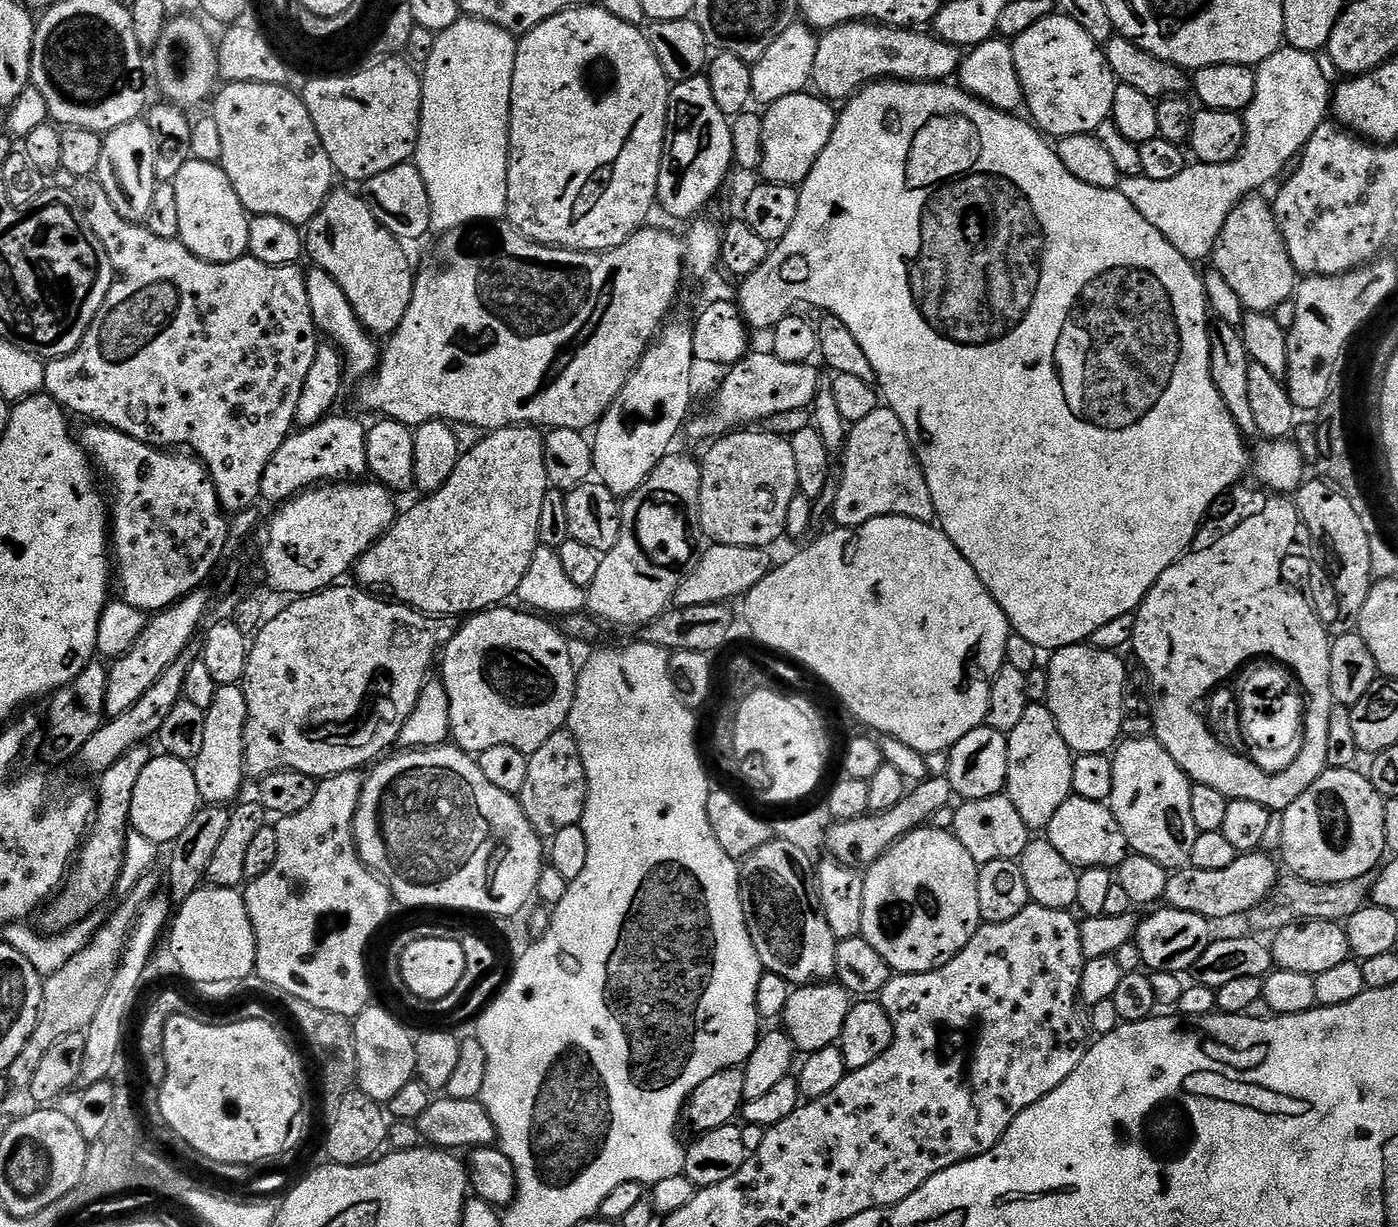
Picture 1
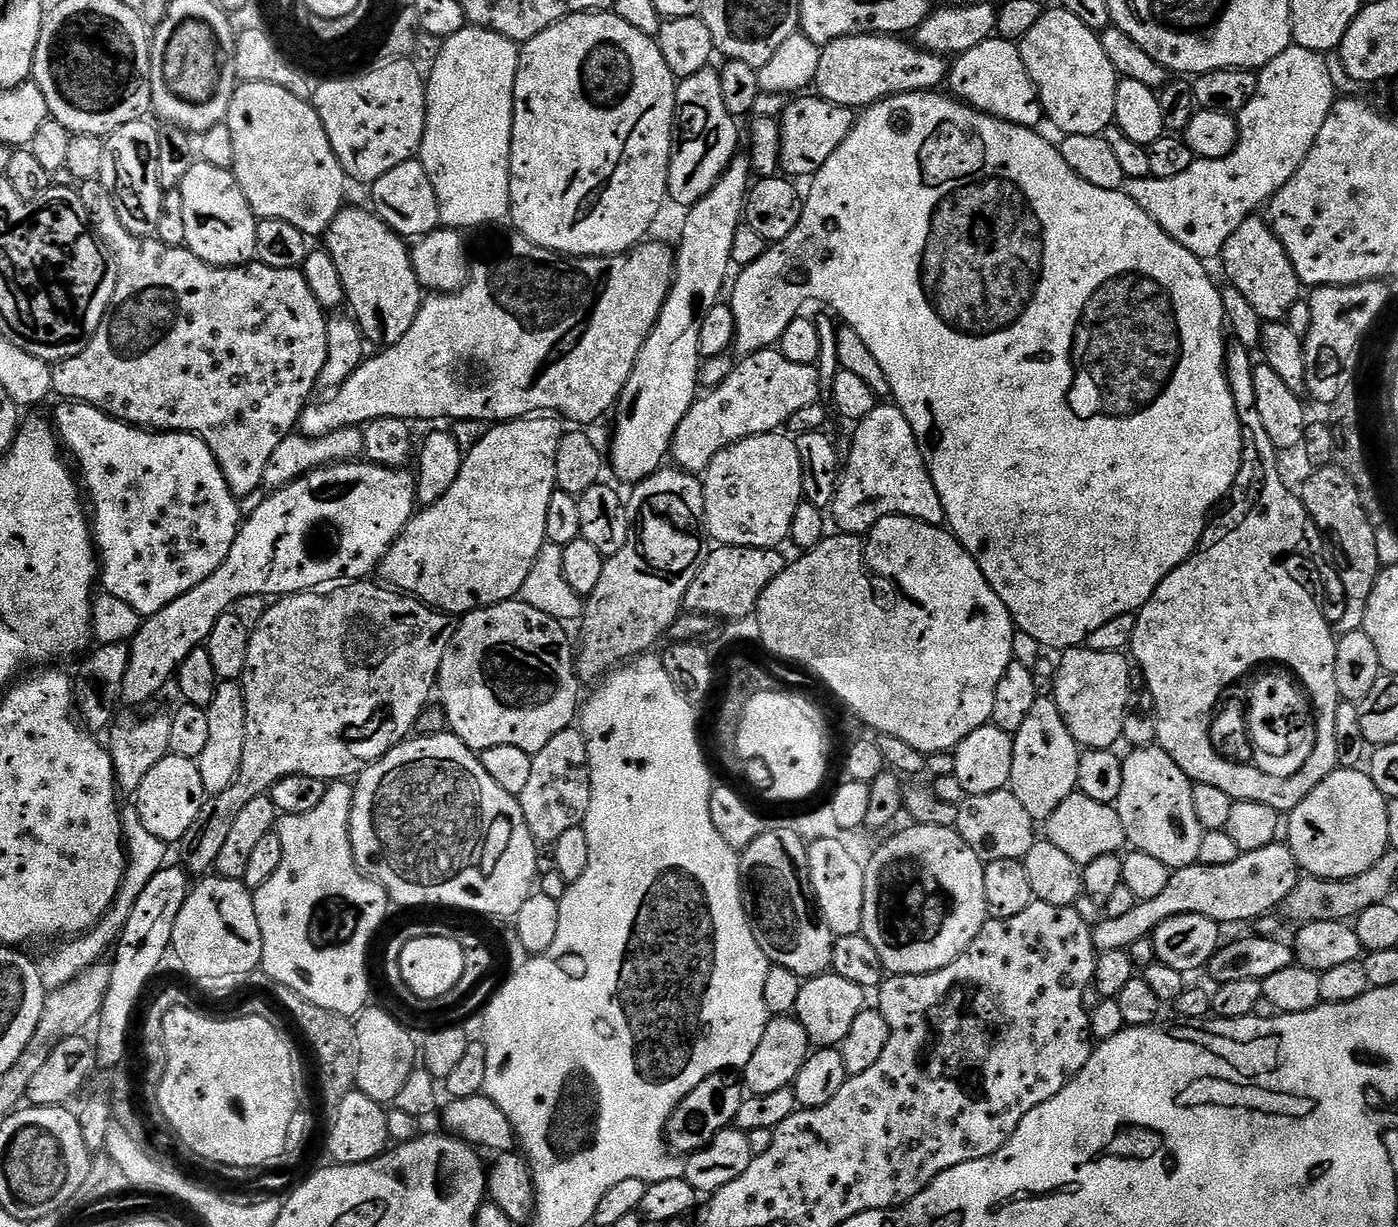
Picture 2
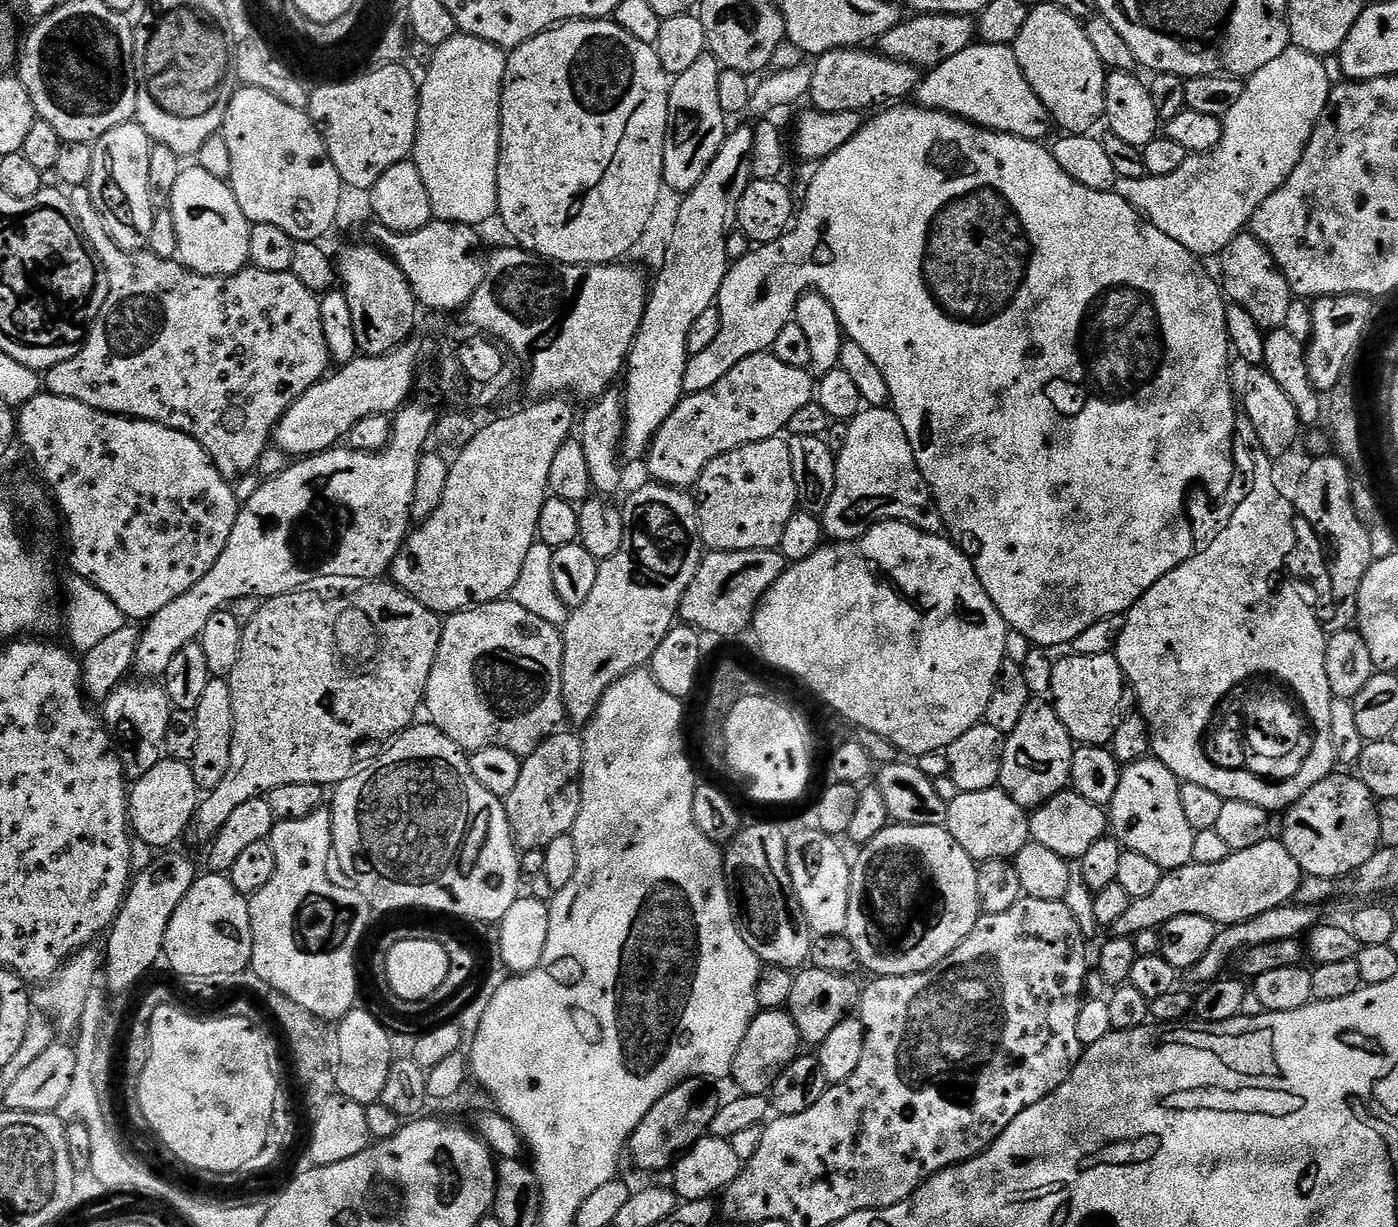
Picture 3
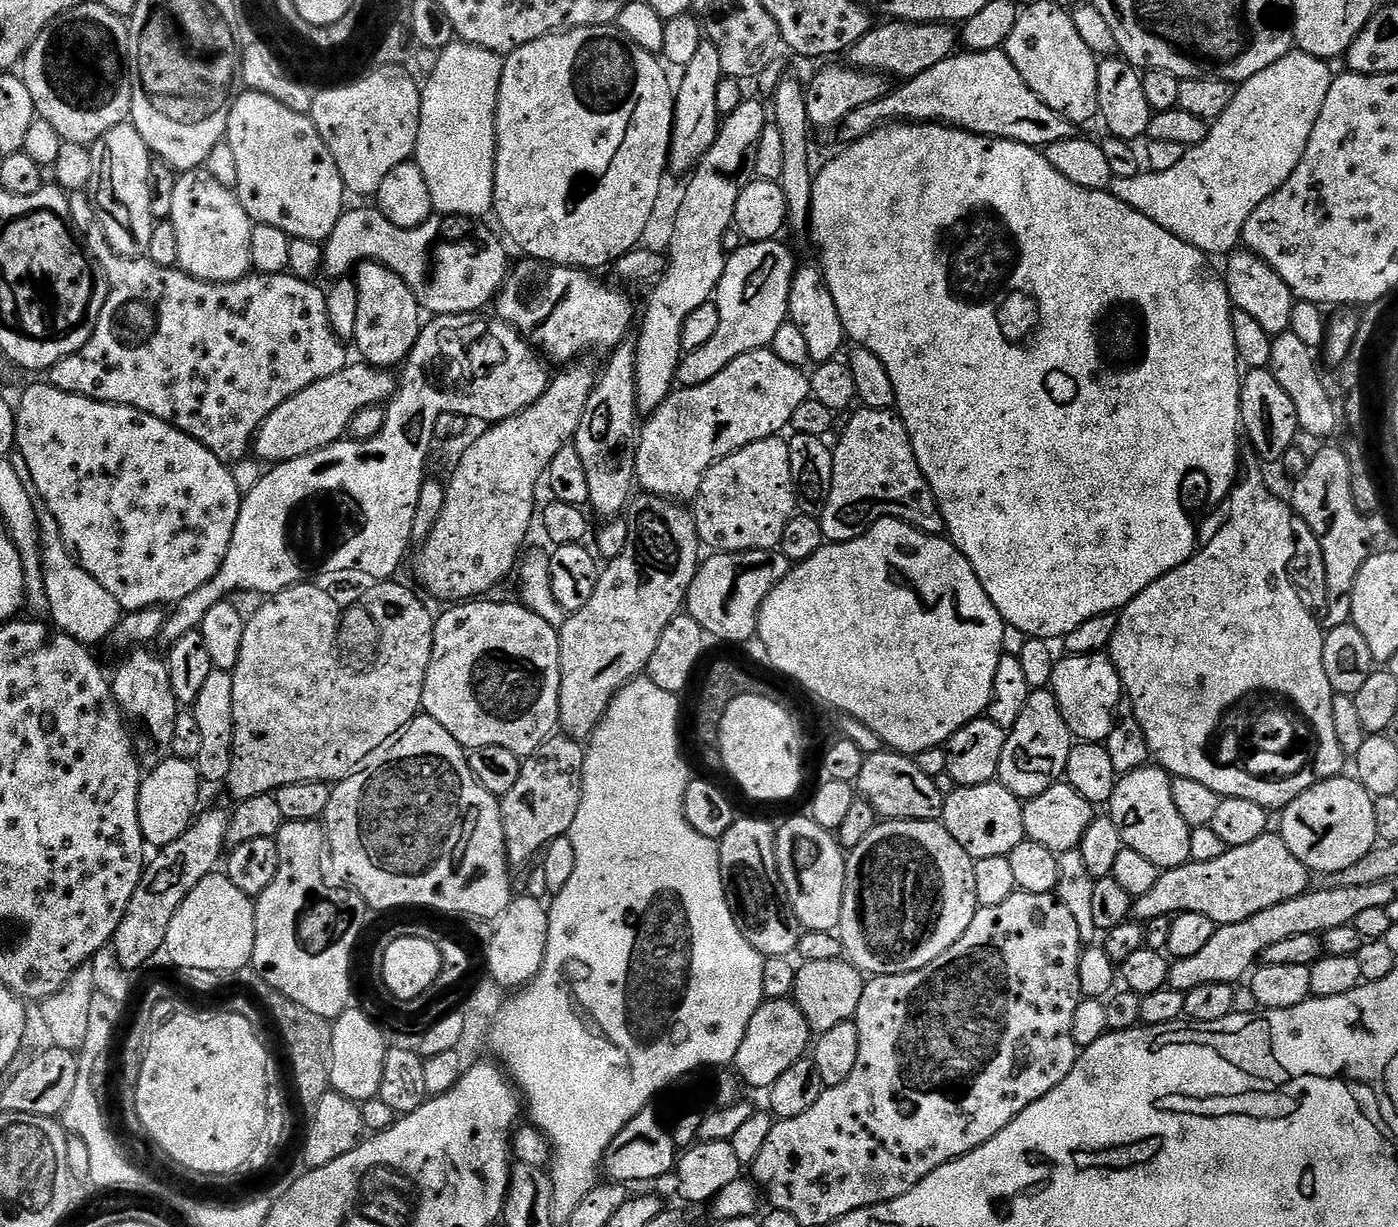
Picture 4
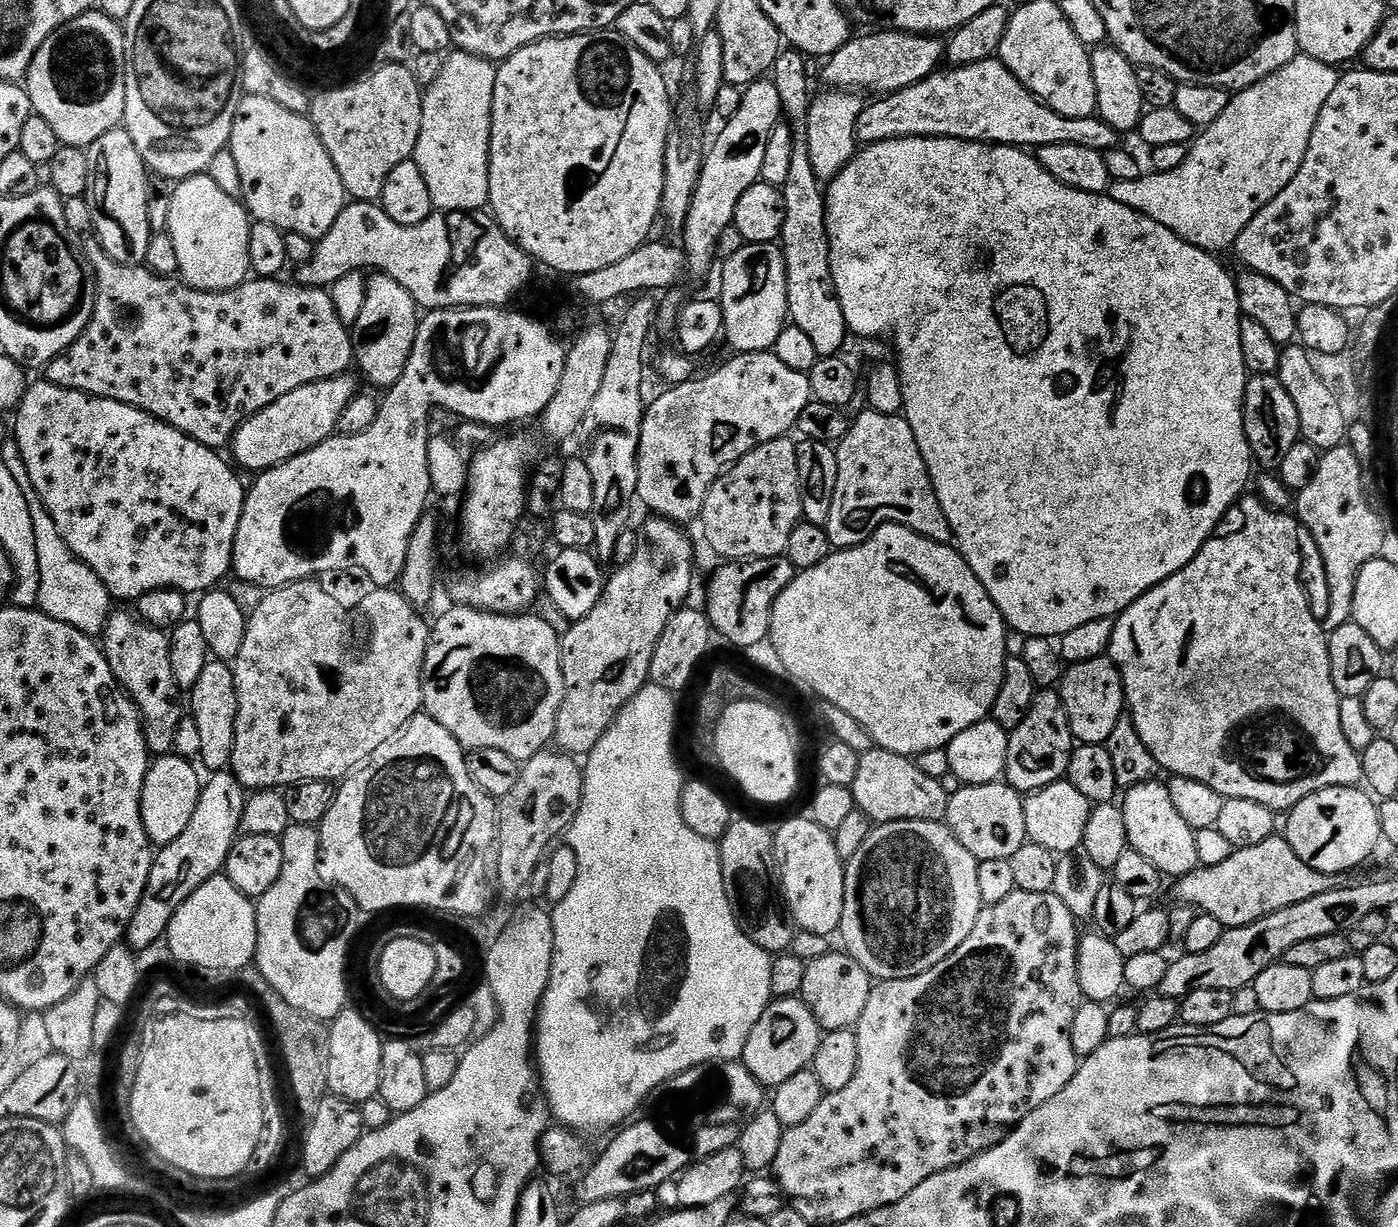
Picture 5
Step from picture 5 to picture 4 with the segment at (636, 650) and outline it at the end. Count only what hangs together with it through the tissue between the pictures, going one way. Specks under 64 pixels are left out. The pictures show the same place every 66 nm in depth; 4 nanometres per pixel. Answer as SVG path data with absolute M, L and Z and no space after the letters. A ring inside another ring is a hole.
M637 495L626 512L626 550L618 558L607 561L594 598L582 610L571 613L563 621L564 625L559 625L558 728L571 740L591 740L612 699L631 680L647 673L662 630L685 607L696 570L702 563L702 545L695 515L684 508L687 507L683 503L663 500L660 496Z

